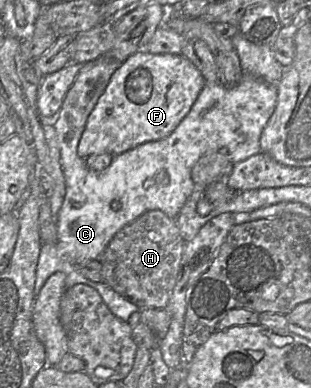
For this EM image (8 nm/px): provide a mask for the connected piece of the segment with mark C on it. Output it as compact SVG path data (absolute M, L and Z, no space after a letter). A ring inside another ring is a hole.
M99 57L93 61L81 64L82 66L72 86L63 99L60 111L53 119L65 178L66 194L57 215L58 240L56 243L42 243L41 245L36 267L34 296L36 298L46 280L53 273L60 271L66 275L65 290L75 284L85 284L94 288L100 294L110 311L116 317L128 322L130 315L141 309L121 296L106 283L94 282L83 276L75 269L76 262L90 260L99 260L101 262L101 254L113 236L125 225L147 211L161 210L169 217L176 218L194 190L195 183L191 178L191 170L201 156L220 152L235 164L261 152L259 140L277 104L277 84L269 84L245 73L243 73L239 83L233 87L225 87L219 82L205 83L188 114L169 136L142 143L133 149L114 155L111 164L105 170L96 172L87 167L85 159L78 155L77 147L89 114L105 91L113 73L122 63L111 57ZM159 171L166 171L168 173L169 183L167 185L155 182L155 176Z

